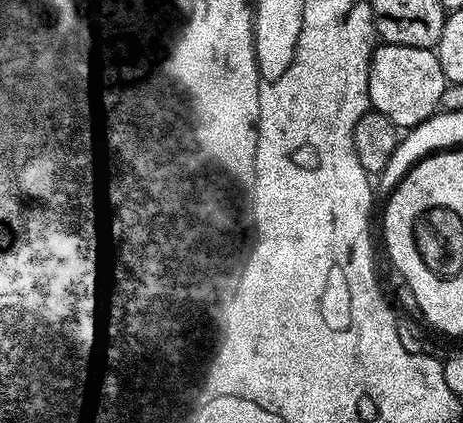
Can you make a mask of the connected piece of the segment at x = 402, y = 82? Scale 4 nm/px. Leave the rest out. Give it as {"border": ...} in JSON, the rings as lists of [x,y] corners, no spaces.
{"border":[[[378,43],[369,60],[369,102],[372,111],[391,118],[391,122],[399,130],[410,130],[421,124],[438,111],[439,94],[443,94],[446,78],[439,66],[436,51],[431,48],[416,48],[402,44]]]}

